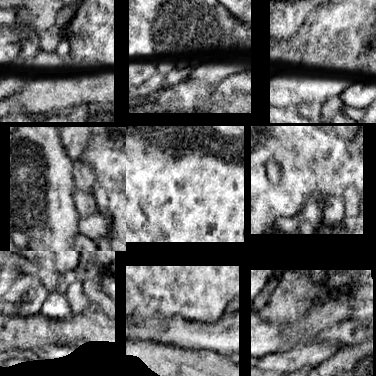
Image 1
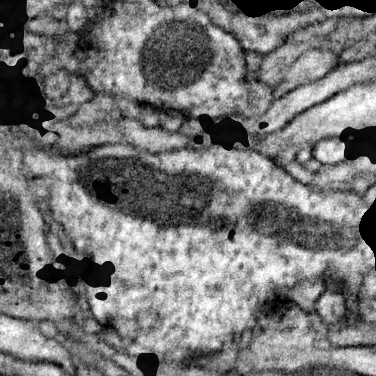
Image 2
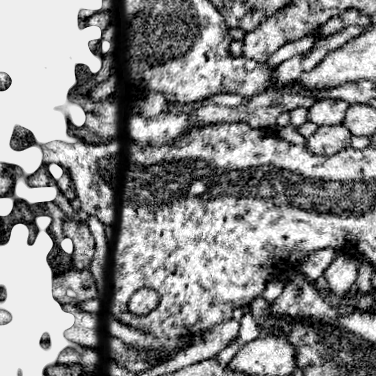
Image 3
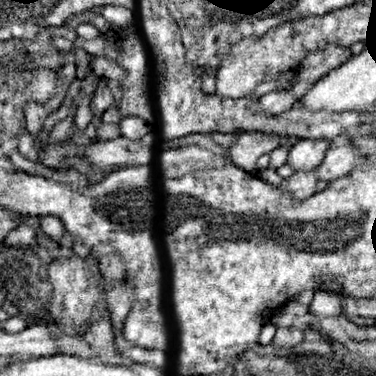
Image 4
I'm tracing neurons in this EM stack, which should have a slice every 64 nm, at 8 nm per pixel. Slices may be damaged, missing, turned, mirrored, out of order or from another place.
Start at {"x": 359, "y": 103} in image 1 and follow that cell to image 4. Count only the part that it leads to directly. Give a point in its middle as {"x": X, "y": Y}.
{"x": 306, "y": 156}

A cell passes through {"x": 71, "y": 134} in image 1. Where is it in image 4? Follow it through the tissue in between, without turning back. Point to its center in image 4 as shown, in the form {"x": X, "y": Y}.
{"x": 51, "y": 227}

